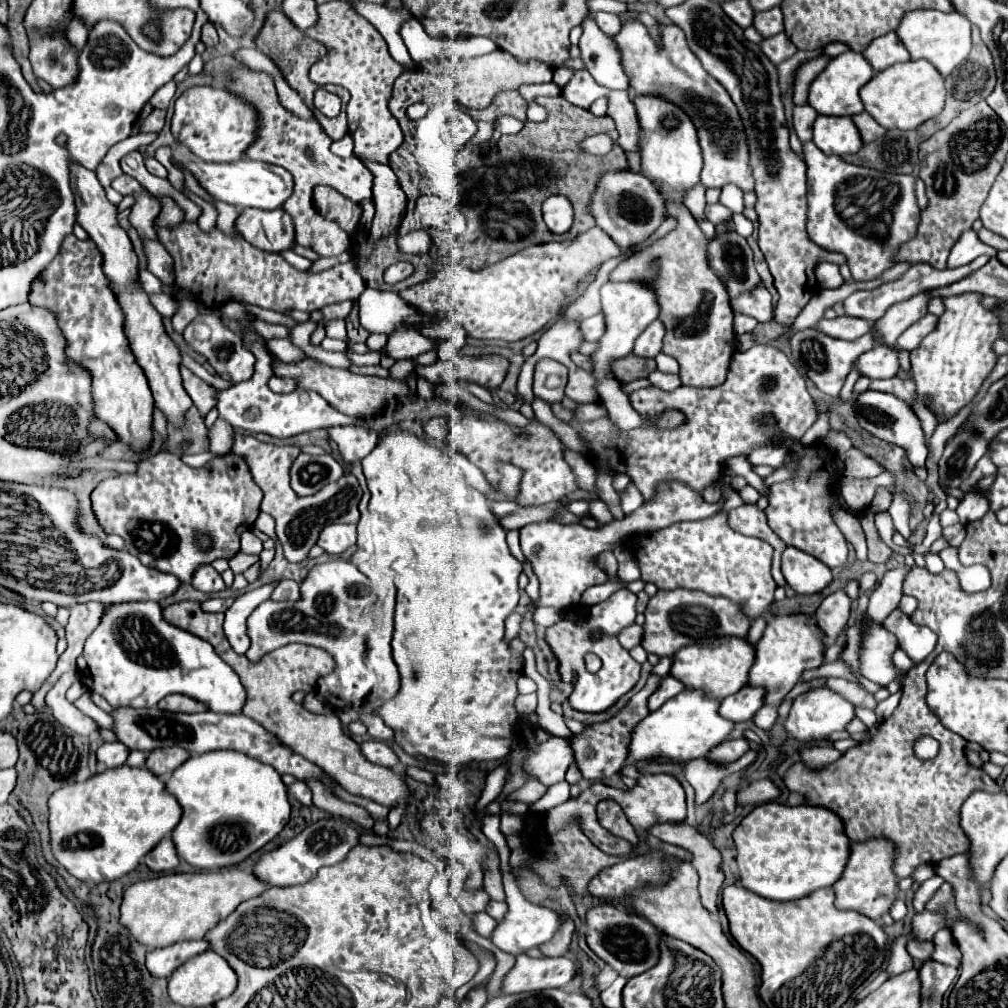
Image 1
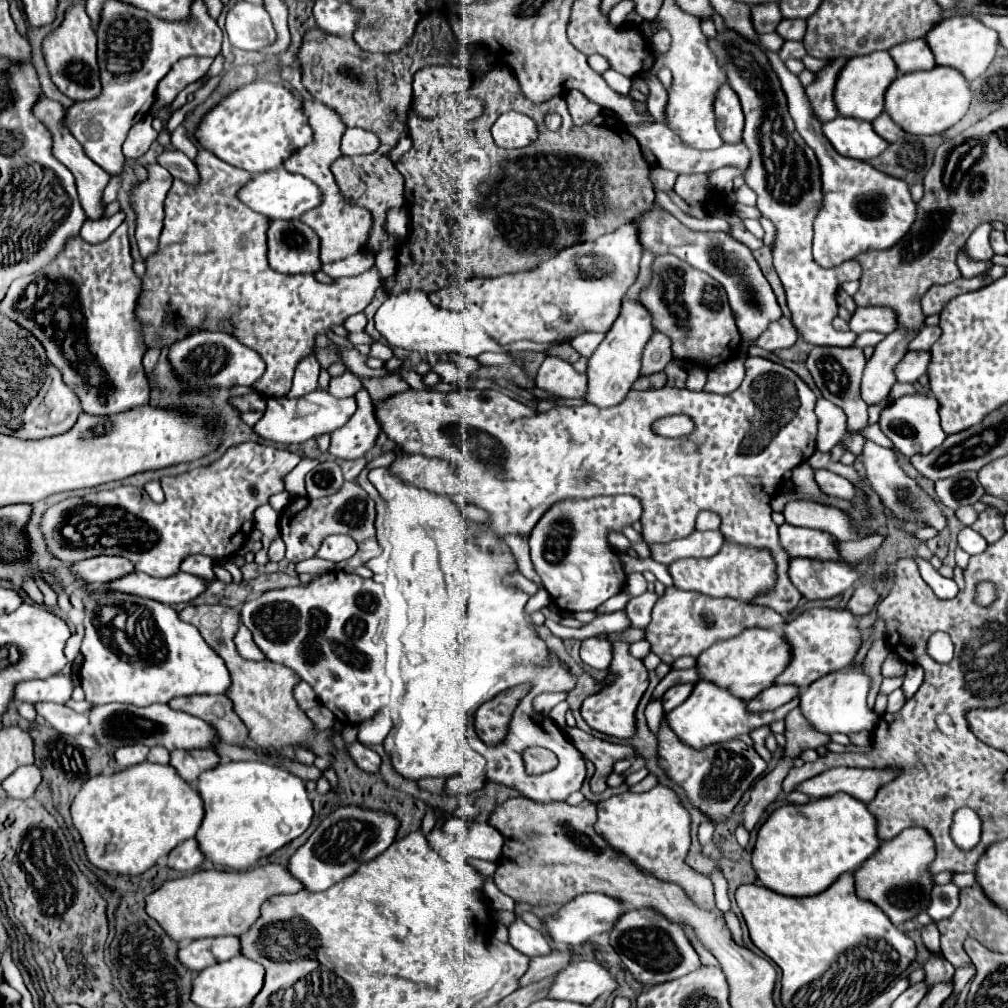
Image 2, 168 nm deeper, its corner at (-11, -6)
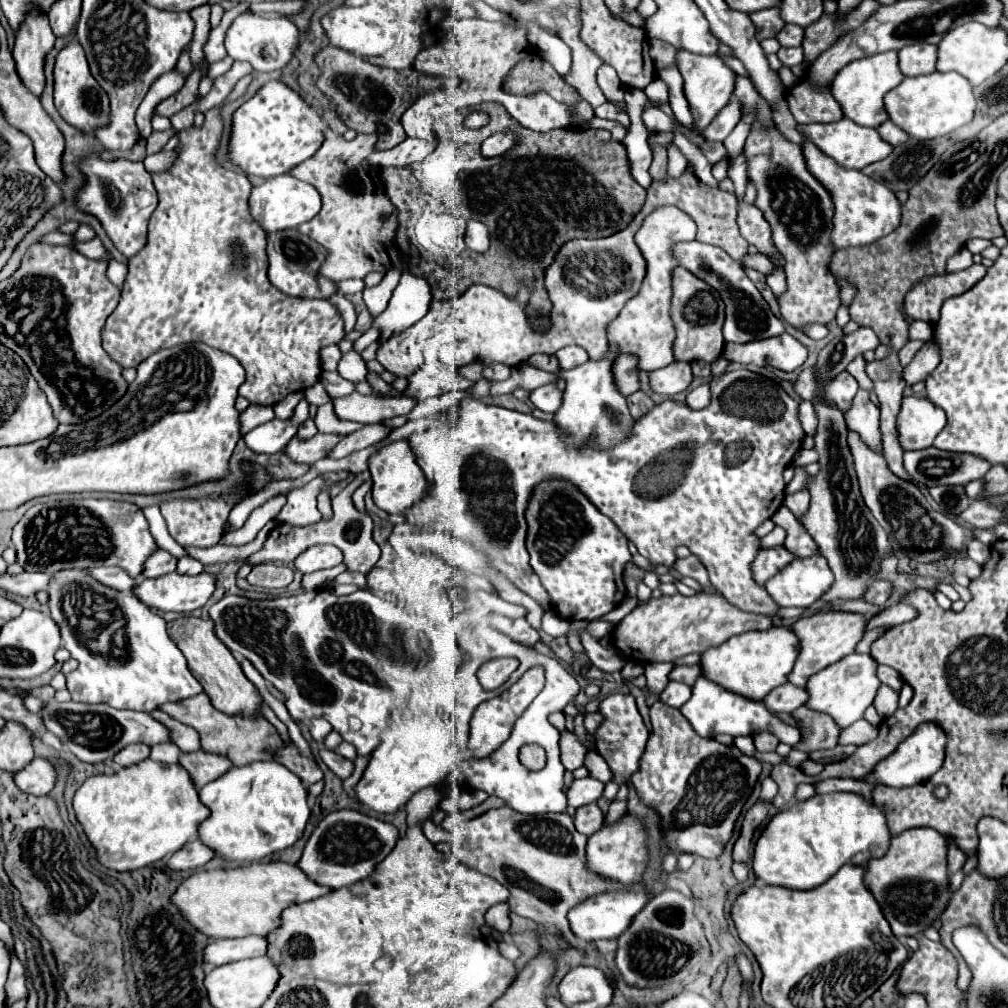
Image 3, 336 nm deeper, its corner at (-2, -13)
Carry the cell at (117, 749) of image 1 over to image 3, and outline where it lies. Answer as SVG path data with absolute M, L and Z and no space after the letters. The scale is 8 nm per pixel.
M129 744L115 756L115 762L119 766L131 766L131 764L137 764L137 762L149 758L149 752L151 752L151 746L147 746L147 744Z

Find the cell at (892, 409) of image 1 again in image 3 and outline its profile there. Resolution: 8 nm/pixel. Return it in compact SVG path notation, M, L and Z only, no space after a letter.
M907 396L897 416L897 428L903 450L923 450L945 428L945 412L927 398Z

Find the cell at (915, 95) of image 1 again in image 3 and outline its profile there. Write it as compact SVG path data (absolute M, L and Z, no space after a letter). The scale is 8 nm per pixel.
M933 72L925 76L905 78L897 88L885 96L885 108L889 118L917 140L931 140L945 136L973 120L975 112L973 86L957 72Z

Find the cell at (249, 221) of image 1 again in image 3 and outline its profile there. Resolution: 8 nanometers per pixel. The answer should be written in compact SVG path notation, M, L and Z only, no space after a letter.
M281 230L267 236L267 256L269 256L269 280L275 288L279 288L287 296L295 298L331 298L339 292L337 284L319 274L321 264L327 258L327 250L301 234L299 230Z

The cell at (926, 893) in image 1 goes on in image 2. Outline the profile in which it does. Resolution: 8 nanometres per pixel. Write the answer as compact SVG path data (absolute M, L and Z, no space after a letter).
M936 923L924 925L920 931L922 931L922 941L924 941L924 945L926 945L930 951L940 951L940 935L938 935L938 929L936 929Z

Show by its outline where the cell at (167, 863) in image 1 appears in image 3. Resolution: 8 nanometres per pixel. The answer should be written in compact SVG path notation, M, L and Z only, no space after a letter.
M199 838L189 840L189 844L185 844L181 850L177 850L167 862L167 866L171 870L195 870L203 864L207 864L211 858L215 856L215 852L205 846Z

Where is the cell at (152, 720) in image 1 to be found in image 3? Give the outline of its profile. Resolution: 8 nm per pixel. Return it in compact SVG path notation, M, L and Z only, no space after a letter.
M51 700L43 704L41 710L43 724L49 732L53 732L61 742L63 748L71 750L83 762L105 762L111 760L119 750L133 742L145 744L159 744L169 740L169 730L153 720L147 712L133 712L133 710L117 710L109 704L81 704L81 702L57 702Z

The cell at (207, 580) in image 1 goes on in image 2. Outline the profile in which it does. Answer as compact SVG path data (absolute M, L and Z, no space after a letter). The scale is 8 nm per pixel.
M206 555L188 557L188 559L182 563L182 571L184 571L184 573L190 573L190 575L196 575L196 577L202 577L202 579L208 581L208 583L216 579L214 559L212 559L212 557L206 557Z

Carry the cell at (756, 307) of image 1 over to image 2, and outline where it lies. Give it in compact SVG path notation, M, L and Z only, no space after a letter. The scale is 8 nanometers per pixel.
M784 315L770 323L770 327L754 341L754 345L762 347L762 349L768 349L768 351L776 351L776 349L784 349L784 347L792 347L798 339L798 333L796 329L792 327L790 319L786 319Z

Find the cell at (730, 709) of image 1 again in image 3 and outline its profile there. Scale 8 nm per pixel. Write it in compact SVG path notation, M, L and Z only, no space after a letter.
M787 682L787 684L775 688L773 692L769 692L763 702L771 712L773 710L775 712L793 712L799 706L803 706L805 700L809 700L807 688L799 688L799 686L791 684L791 682Z

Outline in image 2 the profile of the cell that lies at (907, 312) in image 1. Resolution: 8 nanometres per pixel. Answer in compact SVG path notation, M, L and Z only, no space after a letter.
M896 329L886 335L882 343L876 345L874 355L866 363L864 377L862 377L862 399L866 403L878 403L888 397L894 379L894 365L906 355L908 343L918 333L902 333L902 329Z

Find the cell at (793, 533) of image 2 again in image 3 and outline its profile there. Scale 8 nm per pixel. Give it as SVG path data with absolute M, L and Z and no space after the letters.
M783 546L779 548L771 548L771 550L761 550L753 564L751 564L751 570L753 570L753 580L755 584L765 584L771 576L775 576L783 566L787 566L795 556L791 552L787 552Z

